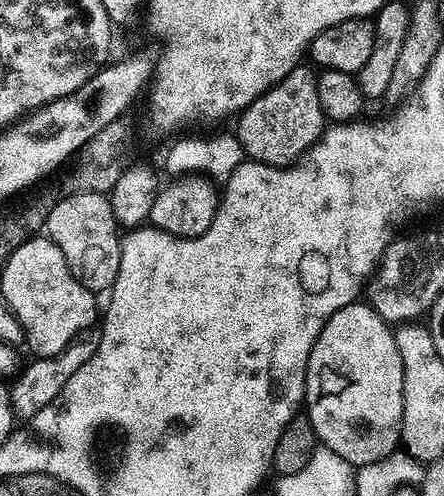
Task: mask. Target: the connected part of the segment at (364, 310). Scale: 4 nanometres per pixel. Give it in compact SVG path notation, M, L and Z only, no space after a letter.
M357 302L342 306L342 310L335 312L326 322L326 326L322 326L322 334L318 334L318 338L312 344L312 349L310 350L310 358L308 359L308 380L304 384L304 404L306 405L306 414L310 418L310 422L316 431L317 441L319 441L323 447L334 450L334 454L346 458L346 462L350 462L353 466L378 462L382 458L386 458L390 453L397 451L398 445L400 444L400 423L402 422L402 414L404 413L402 358L398 358L395 331L390 327L387 320L383 320L381 316L372 309L371 304L367 302Z

